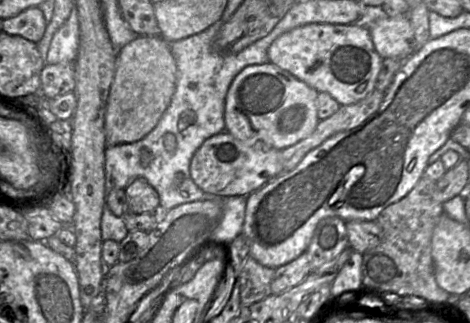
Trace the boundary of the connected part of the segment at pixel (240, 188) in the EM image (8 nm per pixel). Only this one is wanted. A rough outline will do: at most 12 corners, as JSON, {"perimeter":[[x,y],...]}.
{"perimeter":[[223,131],[189,166],[205,193],[248,196],[283,173],[280,150]]}

